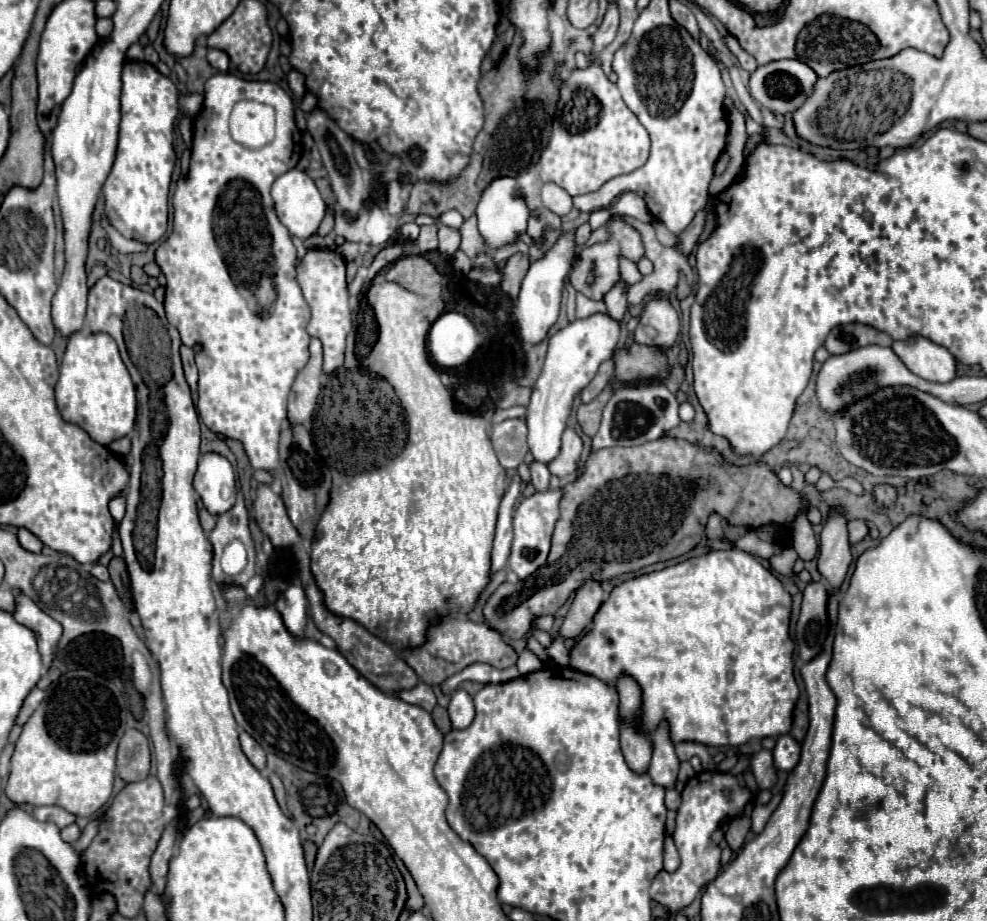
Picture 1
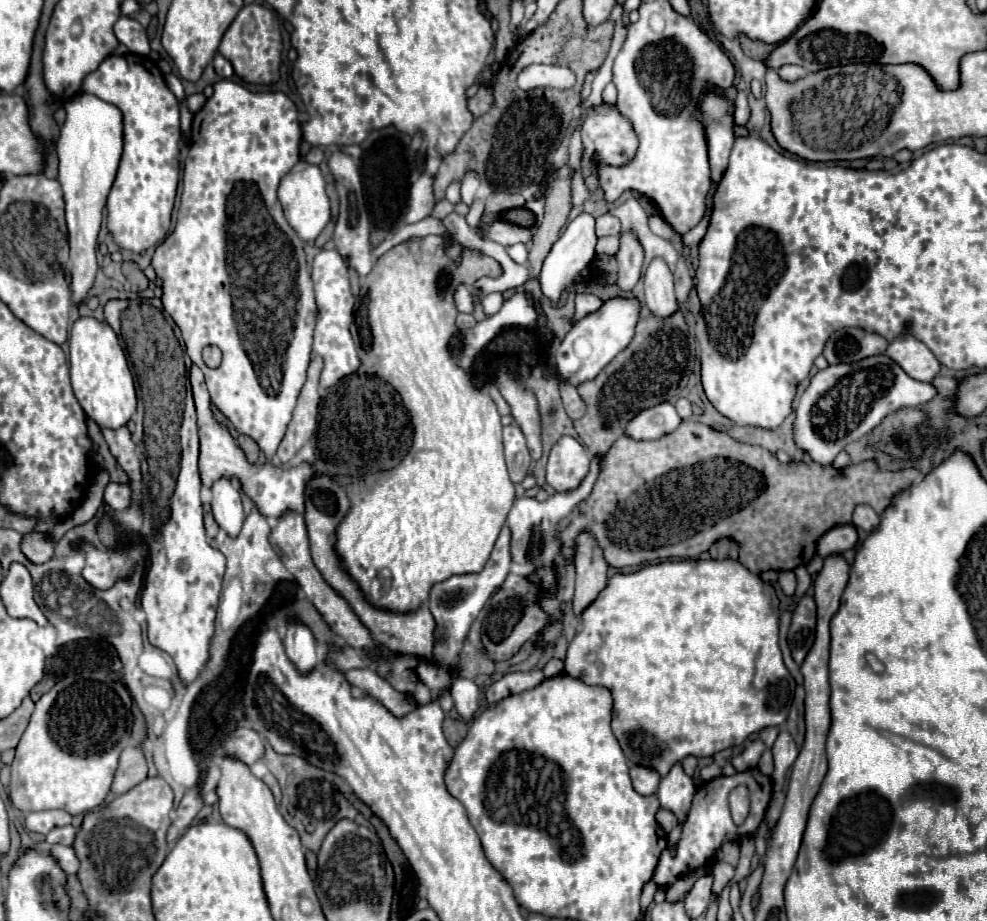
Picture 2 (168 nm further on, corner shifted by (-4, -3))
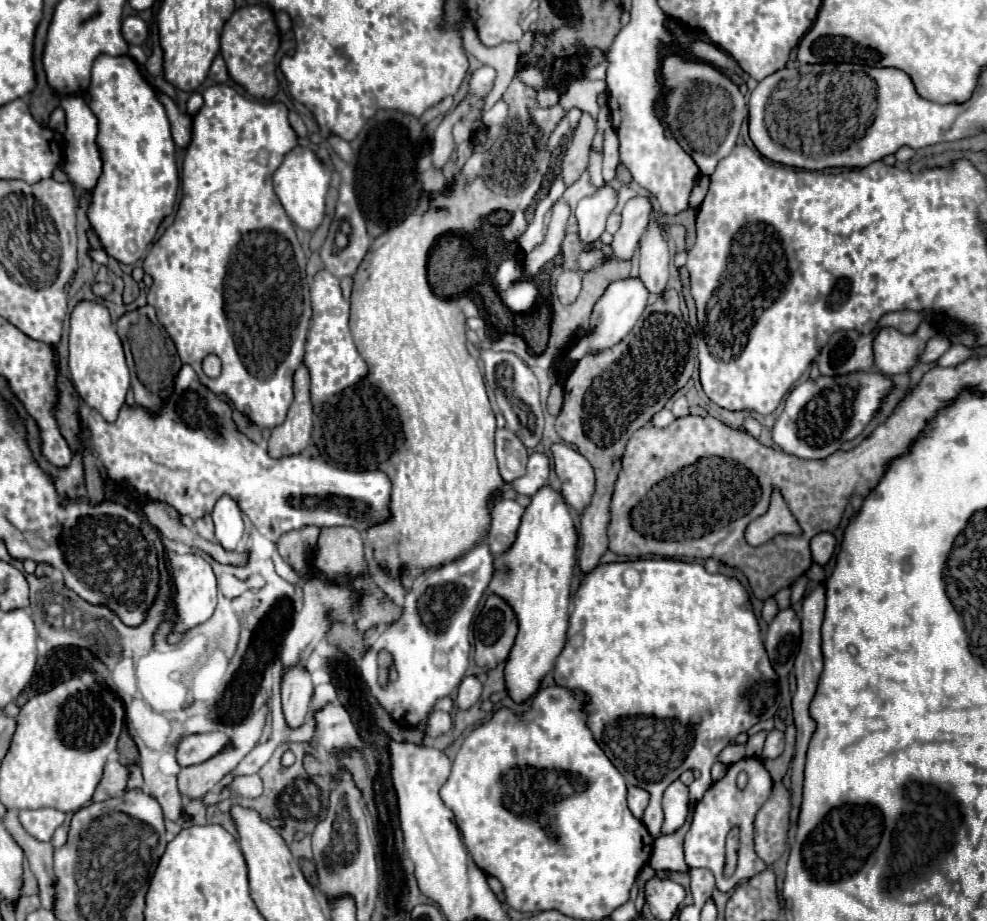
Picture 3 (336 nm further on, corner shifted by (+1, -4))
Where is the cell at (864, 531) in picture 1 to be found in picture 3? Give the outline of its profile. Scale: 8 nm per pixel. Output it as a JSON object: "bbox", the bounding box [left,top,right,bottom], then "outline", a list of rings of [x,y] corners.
{"bbox":[810,533,836,565],"outline":[[[818,533],[810,541],[812,561],[816,561],[818,565],[826,565],[834,555],[834,549],[836,549],[836,537],[832,533]]]}

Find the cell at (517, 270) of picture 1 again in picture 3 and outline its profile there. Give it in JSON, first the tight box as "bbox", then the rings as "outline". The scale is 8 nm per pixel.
{"bbox":[560,113,596,187],"outline":[[[582,113],[580,125],[578,125],[572,141],[568,143],[564,157],[562,157],[560,177],[562,177],[566,187],[572,187],[580,179],[580,175],[584,173],[594,133],[596,133],[594,119],[590,117],[590,113]]]}

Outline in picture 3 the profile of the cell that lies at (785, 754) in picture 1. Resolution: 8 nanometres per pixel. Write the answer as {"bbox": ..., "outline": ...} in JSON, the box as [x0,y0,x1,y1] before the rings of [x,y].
{"bbox":[762,729,784,759],"outline":[[[772,729],[768,733],[768,739],[766,739],[766,745],[764,745],[762,757],[776,759],[778,755],[782,755],[782,751],[784,751],[784,733],[778,731],[778,729]]]}

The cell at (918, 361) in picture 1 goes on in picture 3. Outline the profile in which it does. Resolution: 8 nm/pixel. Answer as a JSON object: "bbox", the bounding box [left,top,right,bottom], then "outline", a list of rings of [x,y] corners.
{"bbox":[874,321,934,375],"outline":[[[924,321],[918,331],[904,335],[892,327],[884,327],[874,339],[876,367],[886,375],[906,375],[914,369],[924,353],[928,339],[934,335],[934,327]]]}

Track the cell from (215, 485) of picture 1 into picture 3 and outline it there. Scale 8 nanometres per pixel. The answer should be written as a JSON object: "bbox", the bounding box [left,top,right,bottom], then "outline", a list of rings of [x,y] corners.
{"bbox":[212,495,244,551],"outline":[[[222,495],[214,505],[212,519],[214,519],[214,527],[216,527],[216,541],[228,551],[236,549],[244,535],[242,513],[240,513],[240,507],[236,505],[236,501],[230,499],[228,495]]]}

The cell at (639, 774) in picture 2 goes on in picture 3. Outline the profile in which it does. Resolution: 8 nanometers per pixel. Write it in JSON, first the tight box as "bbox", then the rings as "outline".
{"bbox":[628,787,650,819],"outline":[[[628,787],[628,807],[638,819],[642,819],[642,813],[648,805],[648,799],[650,799],[648,791],[644,791],[640,787]]]}

